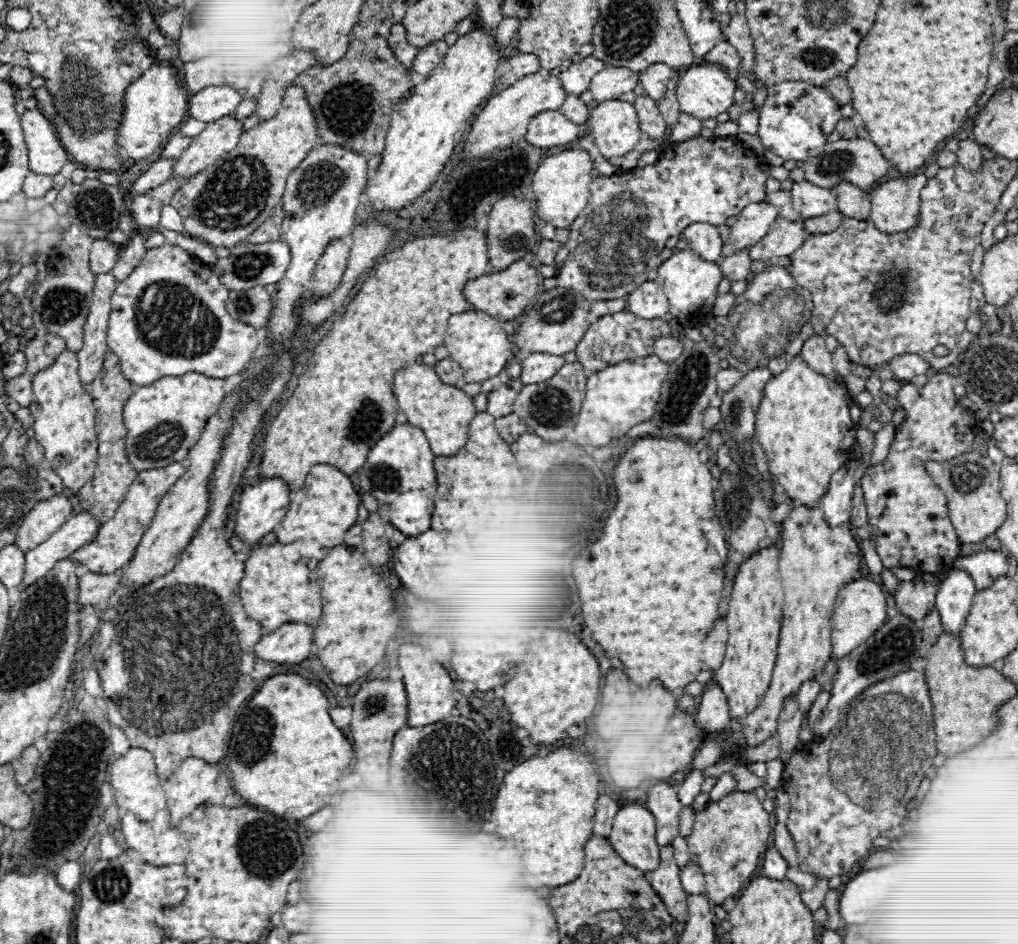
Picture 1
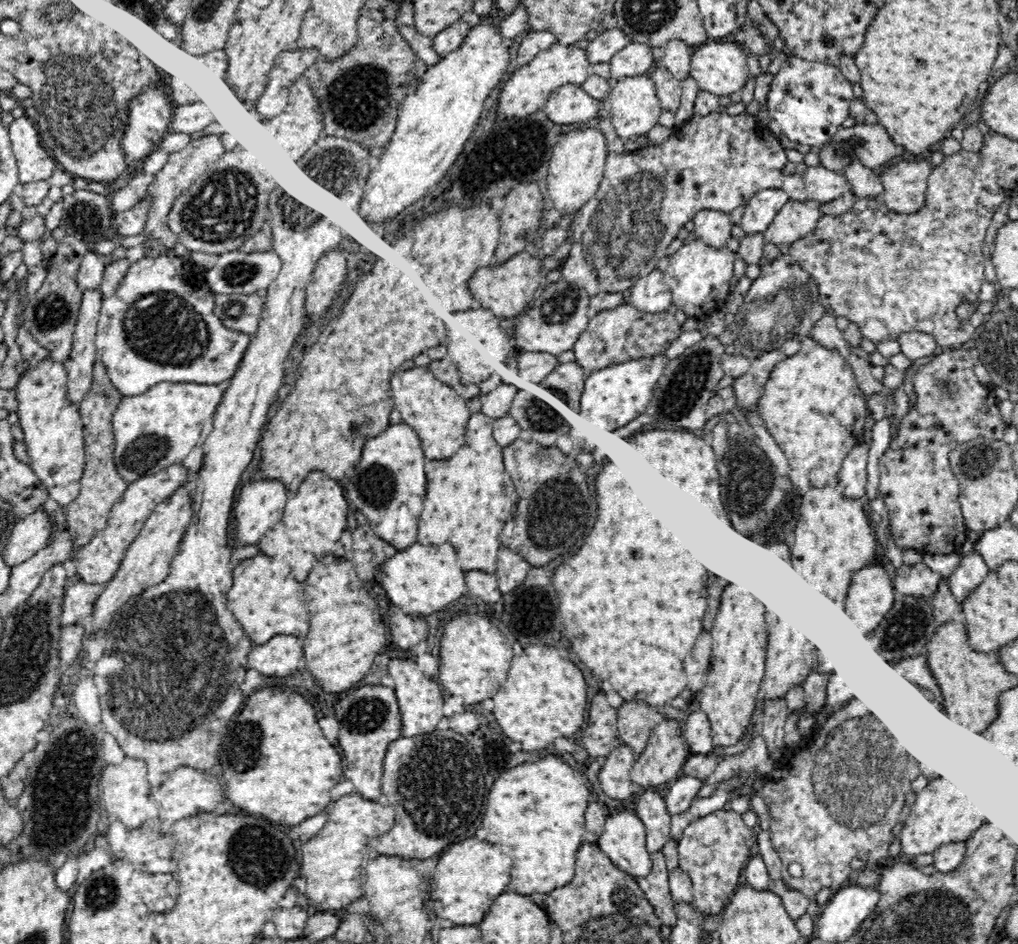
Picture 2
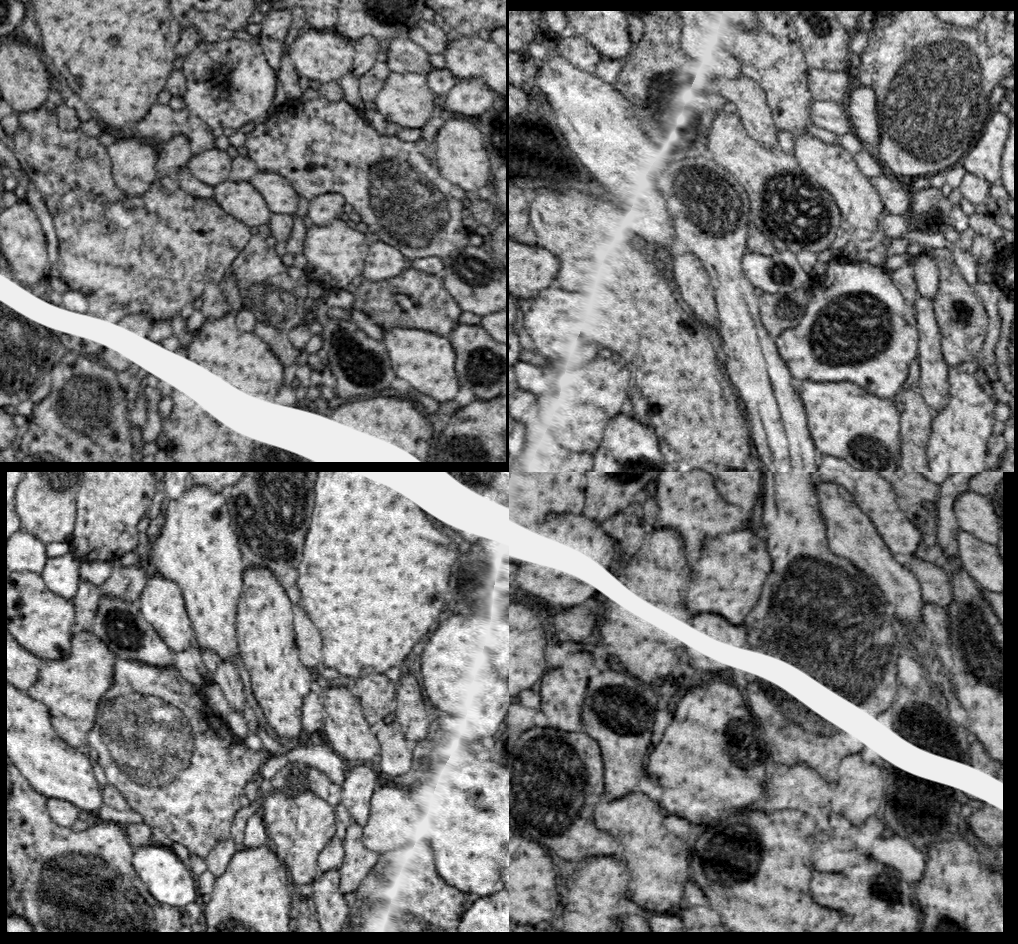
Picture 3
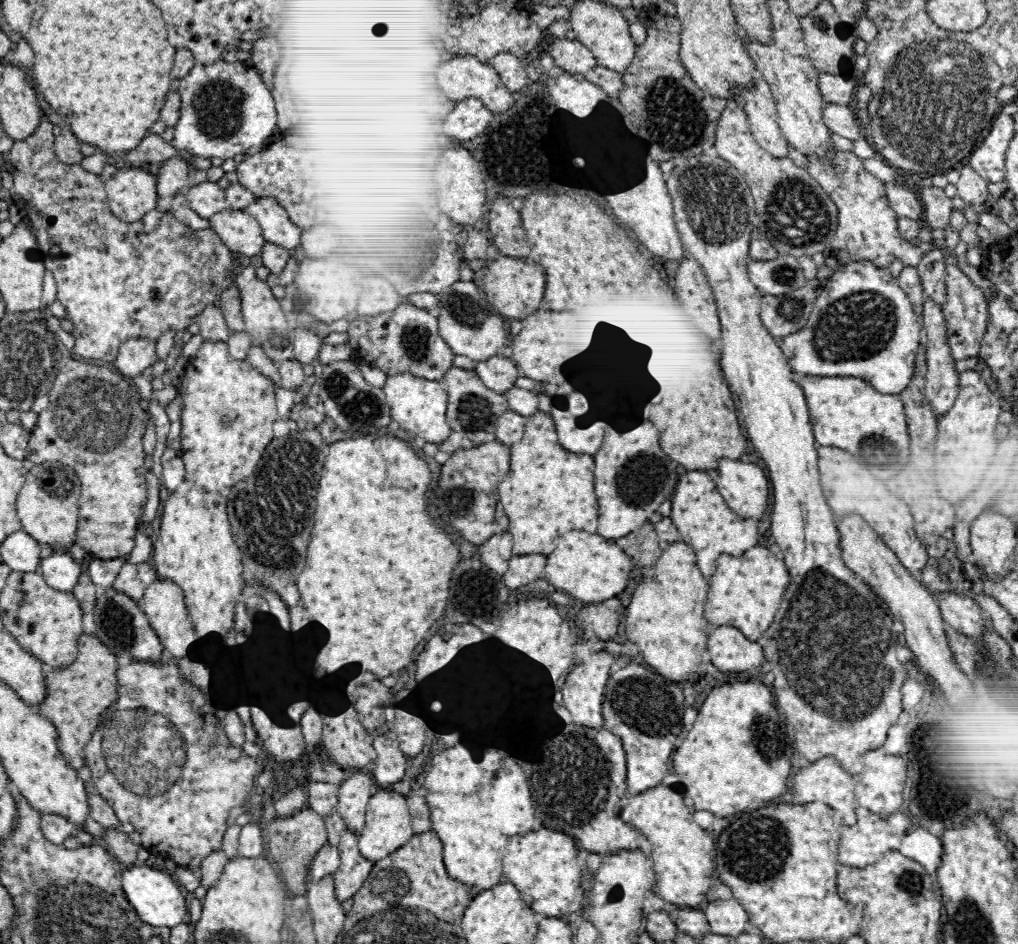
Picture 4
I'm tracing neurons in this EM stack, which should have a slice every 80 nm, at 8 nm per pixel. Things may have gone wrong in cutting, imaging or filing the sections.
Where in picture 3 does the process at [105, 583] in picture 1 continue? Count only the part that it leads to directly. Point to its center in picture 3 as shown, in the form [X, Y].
[936, 589]

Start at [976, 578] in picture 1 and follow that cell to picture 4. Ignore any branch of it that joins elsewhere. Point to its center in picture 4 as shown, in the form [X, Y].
[19, 552]

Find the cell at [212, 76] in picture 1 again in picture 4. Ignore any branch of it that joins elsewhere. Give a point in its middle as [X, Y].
[840, 89]

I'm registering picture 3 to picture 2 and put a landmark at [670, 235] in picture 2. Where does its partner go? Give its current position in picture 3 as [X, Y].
[364, 214]

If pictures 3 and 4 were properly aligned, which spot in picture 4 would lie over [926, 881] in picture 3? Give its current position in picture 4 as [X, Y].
[949, 876]

